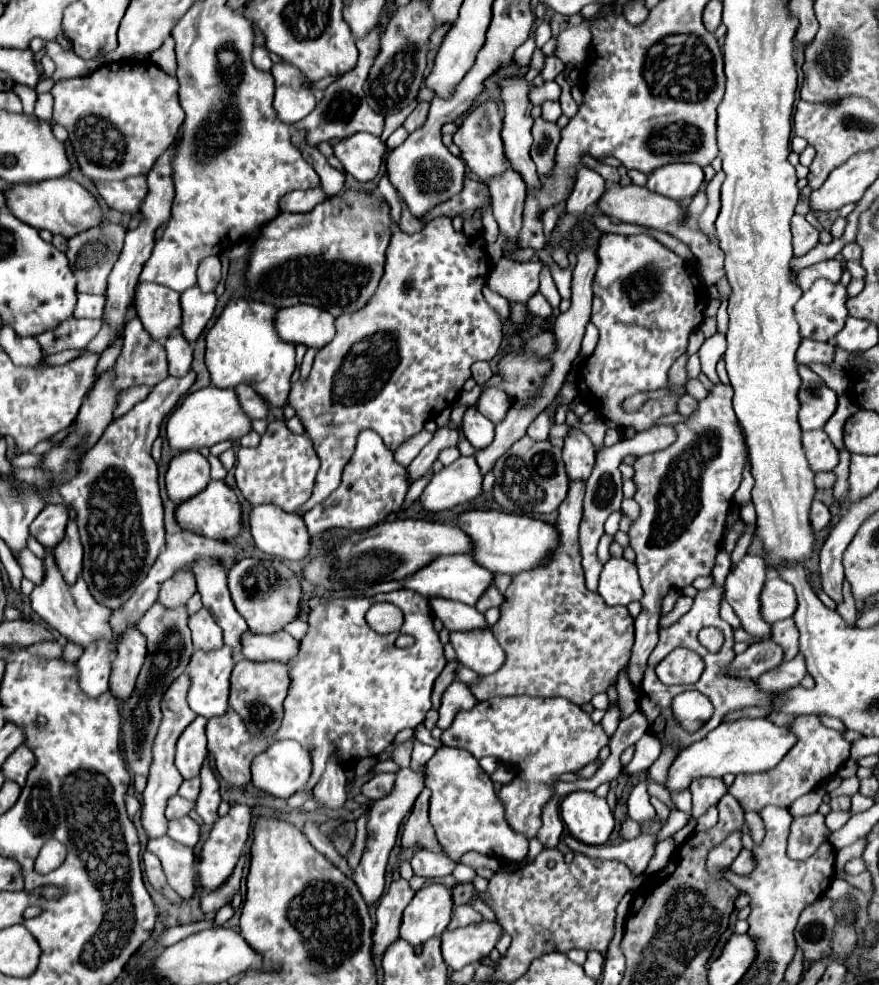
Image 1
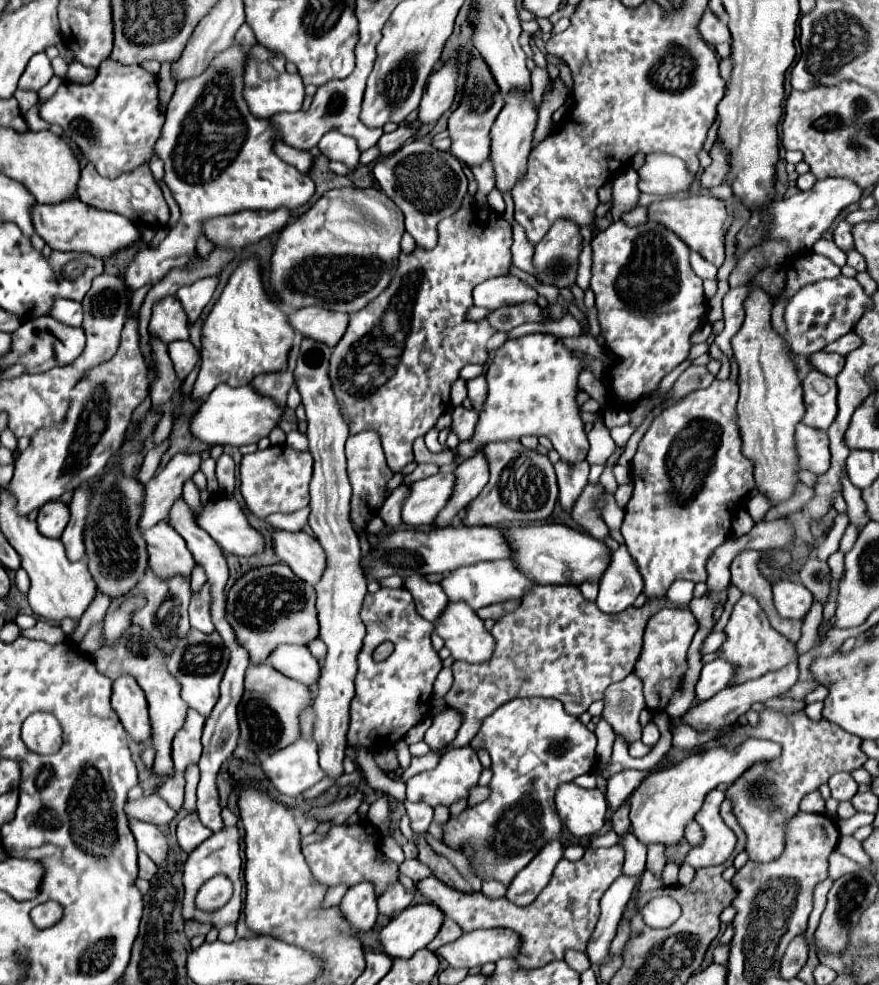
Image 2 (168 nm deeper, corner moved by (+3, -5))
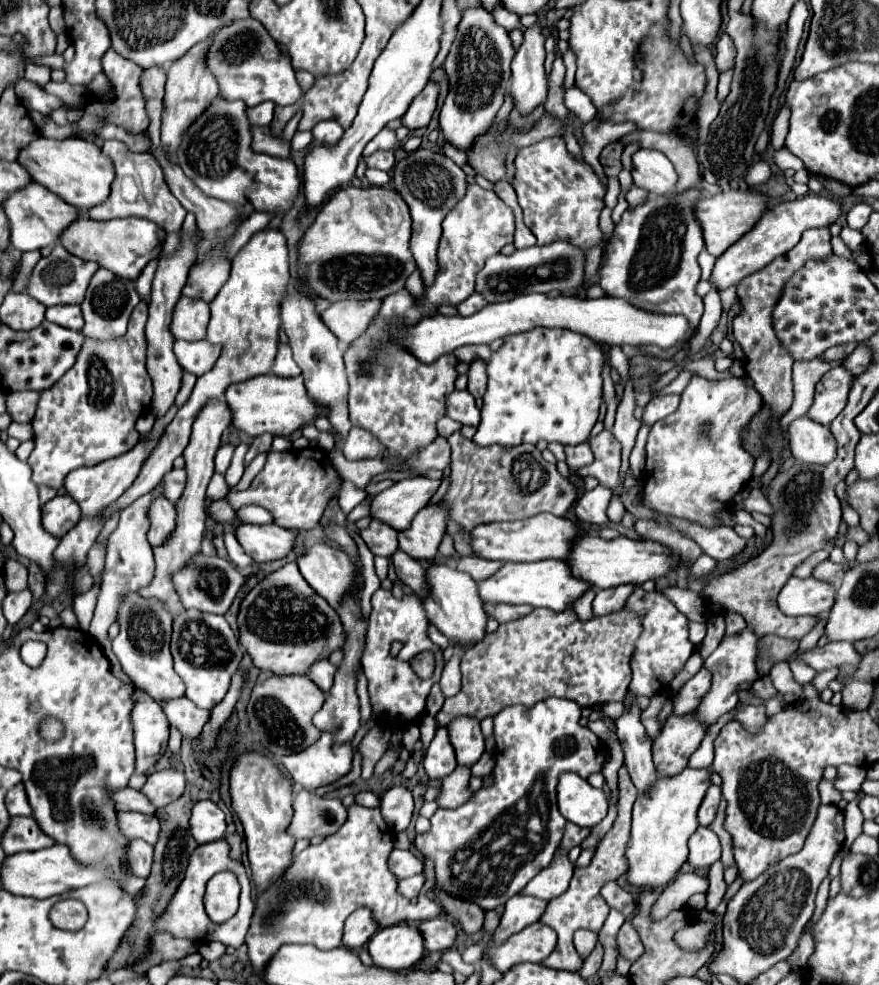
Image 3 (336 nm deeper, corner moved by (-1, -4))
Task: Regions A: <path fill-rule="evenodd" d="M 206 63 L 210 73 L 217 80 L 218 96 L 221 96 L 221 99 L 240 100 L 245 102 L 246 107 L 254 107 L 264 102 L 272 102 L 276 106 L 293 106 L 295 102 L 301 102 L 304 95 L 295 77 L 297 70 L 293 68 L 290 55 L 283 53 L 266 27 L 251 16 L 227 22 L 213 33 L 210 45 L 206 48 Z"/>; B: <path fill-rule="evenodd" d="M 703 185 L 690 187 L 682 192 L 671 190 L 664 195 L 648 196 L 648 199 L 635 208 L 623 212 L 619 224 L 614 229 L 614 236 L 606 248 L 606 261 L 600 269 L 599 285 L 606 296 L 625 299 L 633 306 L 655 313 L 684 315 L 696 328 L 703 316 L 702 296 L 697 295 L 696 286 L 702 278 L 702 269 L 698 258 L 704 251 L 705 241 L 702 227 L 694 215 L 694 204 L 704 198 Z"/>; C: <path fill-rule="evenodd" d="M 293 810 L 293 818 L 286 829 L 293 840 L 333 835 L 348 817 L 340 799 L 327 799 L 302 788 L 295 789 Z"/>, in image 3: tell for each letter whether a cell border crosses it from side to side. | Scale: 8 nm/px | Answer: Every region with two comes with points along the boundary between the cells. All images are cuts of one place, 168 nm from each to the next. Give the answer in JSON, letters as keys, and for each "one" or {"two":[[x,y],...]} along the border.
{"A":"one","B":"one","C":"one"}

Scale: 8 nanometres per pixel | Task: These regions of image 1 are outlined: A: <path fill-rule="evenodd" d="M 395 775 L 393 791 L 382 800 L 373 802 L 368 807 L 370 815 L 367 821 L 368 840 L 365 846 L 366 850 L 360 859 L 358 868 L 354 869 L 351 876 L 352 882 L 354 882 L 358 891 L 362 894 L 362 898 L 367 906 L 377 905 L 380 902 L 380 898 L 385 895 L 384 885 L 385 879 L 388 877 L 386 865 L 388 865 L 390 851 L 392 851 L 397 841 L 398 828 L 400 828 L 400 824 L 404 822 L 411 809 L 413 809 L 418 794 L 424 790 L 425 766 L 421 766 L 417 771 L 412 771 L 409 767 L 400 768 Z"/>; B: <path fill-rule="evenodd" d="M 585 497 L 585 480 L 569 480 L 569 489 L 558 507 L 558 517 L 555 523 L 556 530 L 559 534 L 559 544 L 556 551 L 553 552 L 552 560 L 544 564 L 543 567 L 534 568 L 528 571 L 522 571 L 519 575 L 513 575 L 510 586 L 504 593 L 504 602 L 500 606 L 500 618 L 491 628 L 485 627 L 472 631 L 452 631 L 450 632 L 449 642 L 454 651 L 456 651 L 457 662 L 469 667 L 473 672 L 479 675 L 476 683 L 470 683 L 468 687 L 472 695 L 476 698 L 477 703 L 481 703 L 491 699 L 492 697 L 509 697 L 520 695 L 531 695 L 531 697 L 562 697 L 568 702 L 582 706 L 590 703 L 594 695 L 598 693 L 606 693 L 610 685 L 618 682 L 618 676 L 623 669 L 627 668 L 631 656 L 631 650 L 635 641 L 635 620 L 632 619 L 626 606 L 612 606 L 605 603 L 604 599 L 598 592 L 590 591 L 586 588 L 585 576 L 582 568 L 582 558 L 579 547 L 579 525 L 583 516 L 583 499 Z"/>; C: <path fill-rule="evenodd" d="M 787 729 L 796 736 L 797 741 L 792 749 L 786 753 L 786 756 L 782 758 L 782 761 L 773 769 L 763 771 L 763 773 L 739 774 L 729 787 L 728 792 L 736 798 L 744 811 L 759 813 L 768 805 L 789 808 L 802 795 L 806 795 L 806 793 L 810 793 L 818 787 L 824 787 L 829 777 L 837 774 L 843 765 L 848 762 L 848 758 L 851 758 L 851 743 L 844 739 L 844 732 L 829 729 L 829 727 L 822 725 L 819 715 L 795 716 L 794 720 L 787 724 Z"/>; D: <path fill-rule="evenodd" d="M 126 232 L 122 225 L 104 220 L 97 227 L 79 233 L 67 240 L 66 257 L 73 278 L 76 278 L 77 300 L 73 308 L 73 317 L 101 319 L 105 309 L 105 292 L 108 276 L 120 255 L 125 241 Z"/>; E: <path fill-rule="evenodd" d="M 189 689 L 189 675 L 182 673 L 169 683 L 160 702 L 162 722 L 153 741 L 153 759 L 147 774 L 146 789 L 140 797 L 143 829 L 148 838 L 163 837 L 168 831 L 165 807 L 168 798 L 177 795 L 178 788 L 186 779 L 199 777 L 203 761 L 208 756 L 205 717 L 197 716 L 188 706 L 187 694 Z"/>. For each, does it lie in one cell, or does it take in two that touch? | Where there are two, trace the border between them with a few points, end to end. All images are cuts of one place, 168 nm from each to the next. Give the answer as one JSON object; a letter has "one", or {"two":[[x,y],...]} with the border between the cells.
{"A":"one","B":{"two":[[491,628],[493,636],[503,651],[504,659],[497,670],[490,674],[479,676]]},"C":"one","D":{"two":[[77,294],[82,292],[102,294],[104,296]]},"E":{"two":[[196,715],[177,738],[174,749],[175,768],[184,780]]}}

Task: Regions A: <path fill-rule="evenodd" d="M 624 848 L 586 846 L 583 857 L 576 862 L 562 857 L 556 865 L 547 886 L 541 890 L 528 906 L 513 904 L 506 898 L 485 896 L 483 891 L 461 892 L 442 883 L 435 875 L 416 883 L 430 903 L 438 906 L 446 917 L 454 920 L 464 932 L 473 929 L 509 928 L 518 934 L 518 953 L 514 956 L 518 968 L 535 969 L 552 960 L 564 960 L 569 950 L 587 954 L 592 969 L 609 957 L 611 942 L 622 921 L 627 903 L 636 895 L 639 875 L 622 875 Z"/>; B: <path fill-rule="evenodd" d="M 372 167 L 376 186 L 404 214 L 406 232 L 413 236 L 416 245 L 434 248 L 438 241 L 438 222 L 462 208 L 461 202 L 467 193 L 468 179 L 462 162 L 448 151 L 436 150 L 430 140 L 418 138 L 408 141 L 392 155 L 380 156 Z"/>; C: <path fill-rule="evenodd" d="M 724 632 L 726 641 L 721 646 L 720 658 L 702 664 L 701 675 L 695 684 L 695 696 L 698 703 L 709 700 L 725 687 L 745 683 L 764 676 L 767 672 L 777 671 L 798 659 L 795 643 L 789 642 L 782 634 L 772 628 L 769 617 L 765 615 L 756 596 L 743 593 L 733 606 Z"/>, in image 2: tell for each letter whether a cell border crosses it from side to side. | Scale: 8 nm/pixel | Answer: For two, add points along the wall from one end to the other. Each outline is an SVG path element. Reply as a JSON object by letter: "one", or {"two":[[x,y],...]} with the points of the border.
{"A":{"two":[[622,875],[600,897],[600,915],[587,942],[586,952]]},"B":"one","C":{"two":[[719,658],[727,660],[736,669],[732,684]]}}

